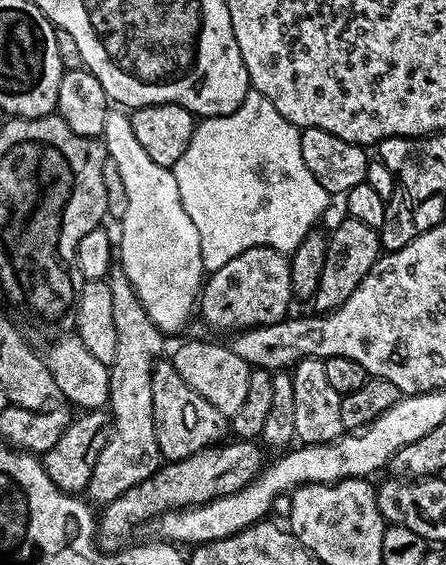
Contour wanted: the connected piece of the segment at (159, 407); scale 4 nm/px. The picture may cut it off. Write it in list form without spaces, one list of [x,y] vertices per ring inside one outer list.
[[[158,360],[151,372],[151,412],[155,416],[155,440],[159,440],[159,452],[165,462],[178,462],[211,444],[222,441],[231,430],[230,419],[215,404],[203,400],[195,388],[191,388],[175,372],[172,361]]]

